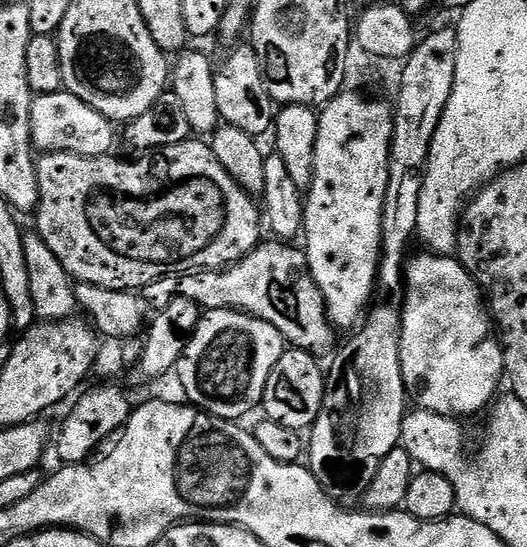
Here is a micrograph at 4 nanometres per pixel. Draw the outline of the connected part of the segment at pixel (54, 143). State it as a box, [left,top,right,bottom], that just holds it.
[31,90,114,157]

